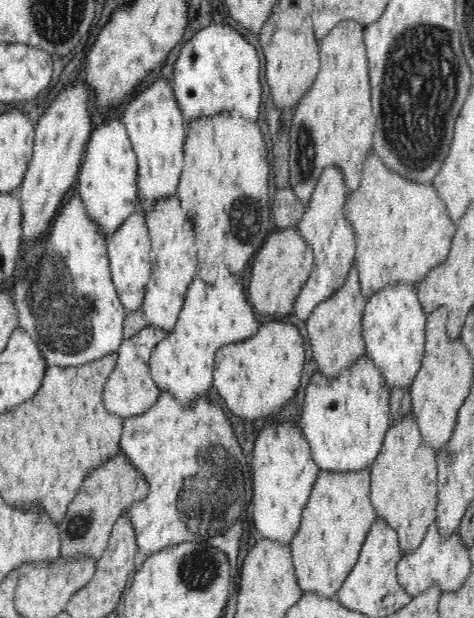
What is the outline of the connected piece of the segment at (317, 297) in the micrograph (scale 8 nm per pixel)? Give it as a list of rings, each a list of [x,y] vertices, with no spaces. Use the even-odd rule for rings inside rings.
[[[328,165],[320,173],[320,179],[316,183],[315,191],[312,192],[309,207],[306,208],[298,226],[301,238],[312,247],[314,257],[314,267],[312,267],[306,283],[302,285],[292,311],[292,314],[302,322],[308,322],[308,317],[314,311],[314,307],[318,303],[322,303],[324,299],[332,297],[342,287],[342,283],[348,277],[348,271],[355,263],[356,232],[345,215],[347,197],[348,190],[345,187],[342,170],[339,167]]]

